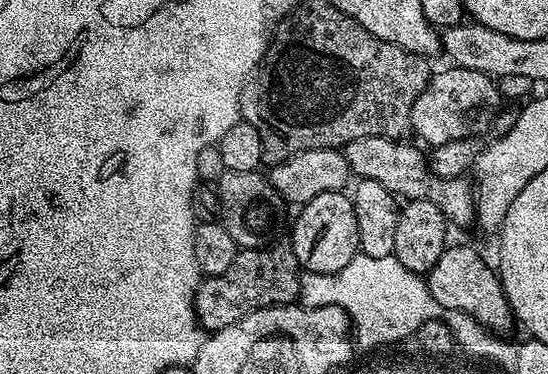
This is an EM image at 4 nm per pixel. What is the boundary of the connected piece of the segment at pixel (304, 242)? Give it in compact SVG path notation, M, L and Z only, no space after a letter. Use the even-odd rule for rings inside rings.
M345 190L320 193L320 197L312 197L312 201L301 204L299 211L302 212L294 223L289 246L303 272L336 273L359 254L354 201Z

